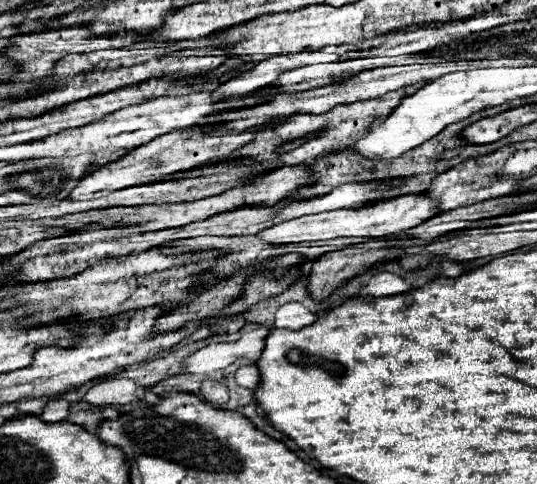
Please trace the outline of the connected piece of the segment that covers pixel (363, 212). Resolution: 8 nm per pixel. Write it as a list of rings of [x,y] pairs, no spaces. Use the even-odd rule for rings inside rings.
[[[398,195],[392,199],[382,199],[372,205],[360,207],[360,209],[336,209],[316,215],[304,215],[300,219],[290,219],[284,223],[278,223],[274,227],[268,227],[266,231],[260,231],[256,237],[260,241],[272,243],[272,245],[284,245],[284,243],[304,243],[304,241],[326,241],[336,237],[386,237],[386,235],[398,235],[402,231],[408,231],[426,219],[440,213],[436,209],[436,201],[432,201],[426,195]]]

